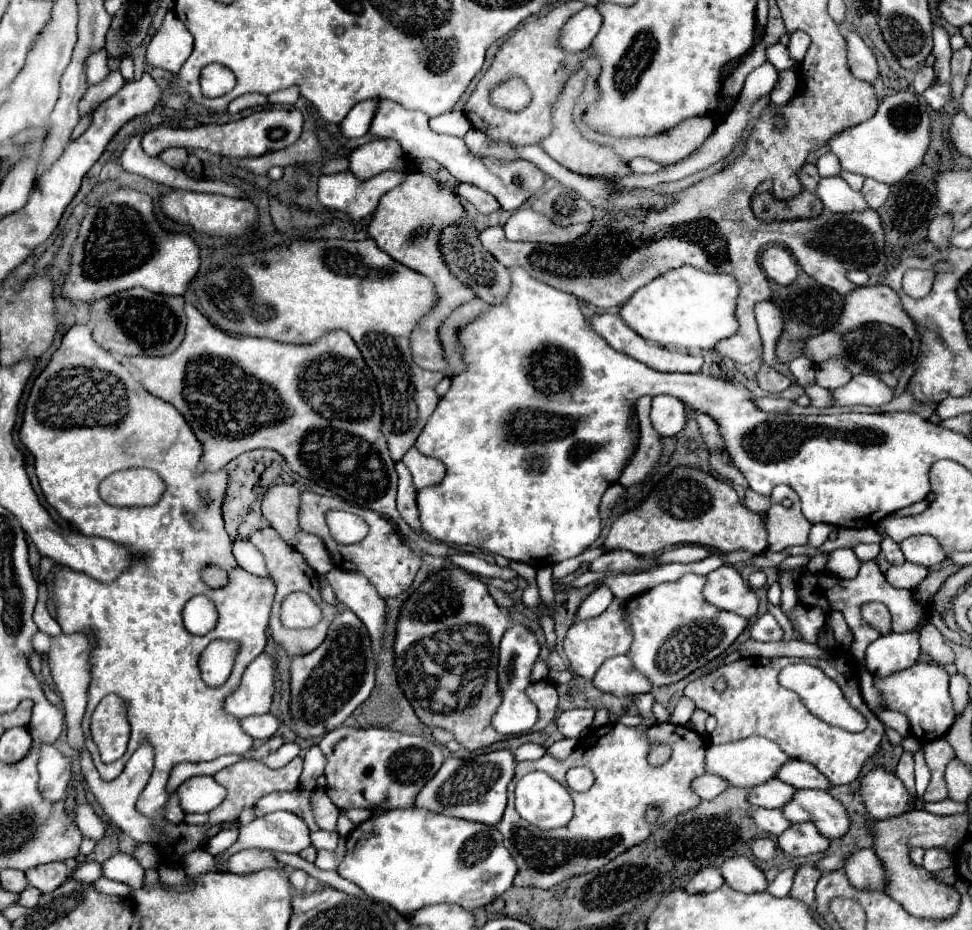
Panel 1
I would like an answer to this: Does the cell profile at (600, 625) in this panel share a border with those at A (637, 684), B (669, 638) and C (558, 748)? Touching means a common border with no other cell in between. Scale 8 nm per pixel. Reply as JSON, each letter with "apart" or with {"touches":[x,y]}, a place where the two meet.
{"A":{"touches":[603,661]},"B":{"touches":[629,626]},"C":"apart"}

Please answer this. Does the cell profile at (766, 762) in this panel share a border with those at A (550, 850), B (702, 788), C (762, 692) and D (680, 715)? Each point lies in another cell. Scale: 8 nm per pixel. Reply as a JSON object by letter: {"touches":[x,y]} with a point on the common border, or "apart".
{"A":{"touches":[703,758]},"B":{"touches":[718,775]},"C":{"touches":[756,735]},"D":"apart"}

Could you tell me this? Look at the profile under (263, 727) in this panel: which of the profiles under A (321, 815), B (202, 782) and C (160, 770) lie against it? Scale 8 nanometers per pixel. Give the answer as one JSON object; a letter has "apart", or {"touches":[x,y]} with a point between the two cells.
{"A":"apart","B":"apart","C":{"touches":[244,730]}}

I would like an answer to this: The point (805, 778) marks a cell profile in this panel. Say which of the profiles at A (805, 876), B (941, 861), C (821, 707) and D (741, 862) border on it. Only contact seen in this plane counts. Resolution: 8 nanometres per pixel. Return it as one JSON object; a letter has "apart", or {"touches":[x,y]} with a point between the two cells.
{"A":"apart","B":"apart","C":"apart","D":"apart"}

